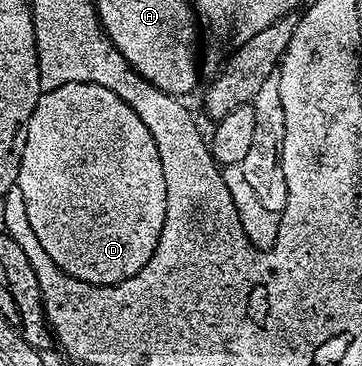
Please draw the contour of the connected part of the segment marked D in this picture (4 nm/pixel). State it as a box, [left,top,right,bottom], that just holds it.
[16,84,166,286]

